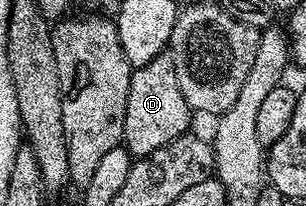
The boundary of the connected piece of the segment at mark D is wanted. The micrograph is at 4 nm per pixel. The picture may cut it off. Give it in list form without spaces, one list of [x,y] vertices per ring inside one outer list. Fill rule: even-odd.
[[[169,51],[161,52],[152,62],[131,71],[122,135],[122,144],[131,157],[147,156],[152,150],[160,150],[160,146],[168,146],[168,142],[187,135],[191,131],[190,116],[192,109],[184,102],[180,81],[176,78],[176,62]]]

